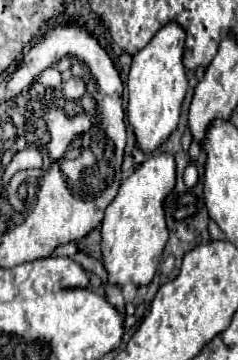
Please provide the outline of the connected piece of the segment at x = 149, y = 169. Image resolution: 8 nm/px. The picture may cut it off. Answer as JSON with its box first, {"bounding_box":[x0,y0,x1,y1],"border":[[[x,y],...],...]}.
{"bounding_box":[101,154,175,286],"border":[[[157,154],[145,160],[119,188],[115,200],[105,210],[101,222],[101,252],[103,266],[109,274],[109,282],[115,286],[147,286],[159,266],[165,242],[167,226],[163,200],[175,182],[175,160],[169,154]]]}

